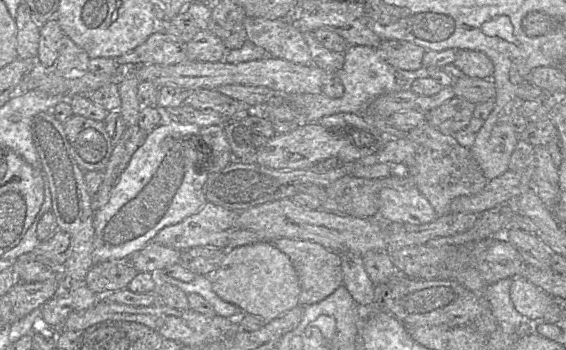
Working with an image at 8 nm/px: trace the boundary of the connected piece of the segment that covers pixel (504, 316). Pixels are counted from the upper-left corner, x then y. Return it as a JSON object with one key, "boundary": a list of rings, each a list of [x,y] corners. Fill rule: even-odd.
{"boundary":[[[504,278],[485,289],[485,297],[488,300],[491,312],[495,317],[499,329],[506,334],[515,333],[515,329],[525,319],[514,307],[510,299],[510,287],[512,278]]]}

